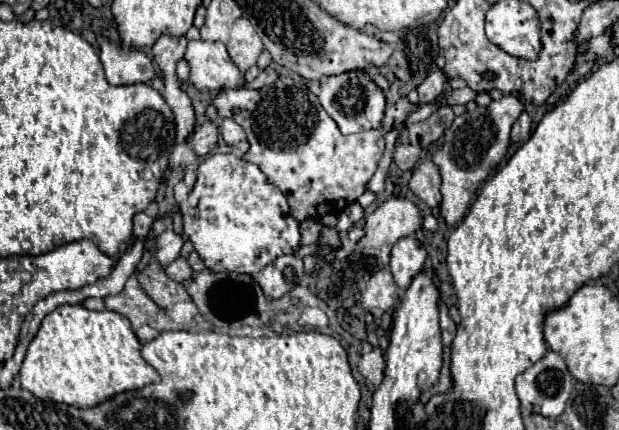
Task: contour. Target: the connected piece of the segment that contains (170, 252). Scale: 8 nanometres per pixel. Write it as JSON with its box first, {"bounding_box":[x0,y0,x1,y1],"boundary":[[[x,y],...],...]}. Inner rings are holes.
{"bounding_box":[157,229,185,265],"boundary":[[[165,229],[157,237],[157,259],[159,259],[159,263],[169,265],[173,259],[177,259],[183,243],[185,243],[183,233],[175,233],[173,229]]]}

